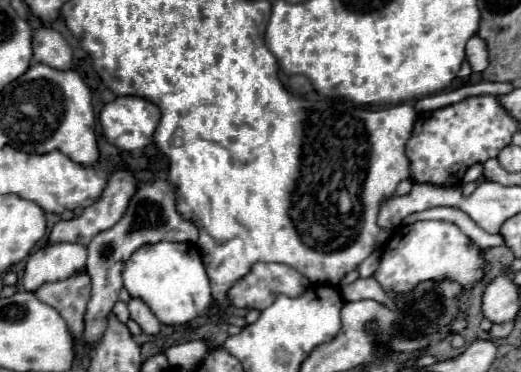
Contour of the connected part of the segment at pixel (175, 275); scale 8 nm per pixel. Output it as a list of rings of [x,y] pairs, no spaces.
[[[157,242],[143,244],[133,256],[125,262],[123,284],[131,296],[145,300],[151,312],[161,324],[179,326],[187,324],[197,316],[203,316],[213,306],[211,282],[205,272],[201,252],[195,244],[177,244],[177,242]]]

